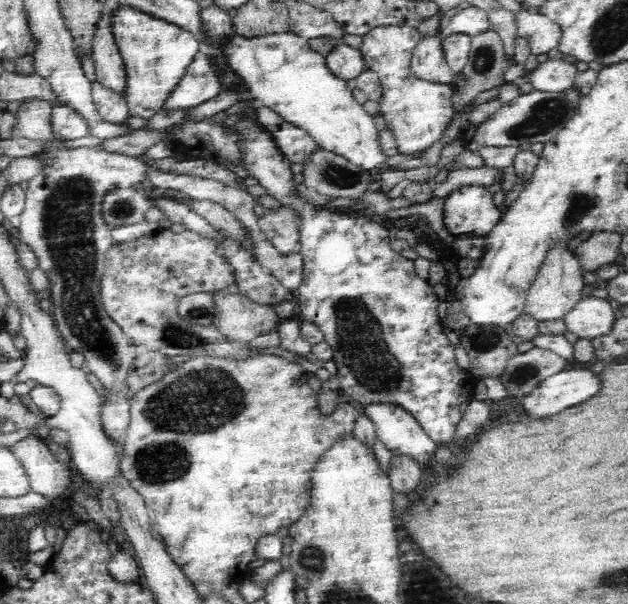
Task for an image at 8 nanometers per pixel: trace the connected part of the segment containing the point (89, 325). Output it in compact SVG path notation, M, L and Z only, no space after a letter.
M44 144L44 150L34 152L31 158L41 160L41 167L34 173L34 176L27 180L25 208L19 216L21 242L30 246L32 254L36 256L37 267L44 270L49 278L48 288L52 290L50 313L62 341L69 349L82 354L85 360L84 369L92 372L102 384L102 400L99 400L101 430L107 436L107 440L113 442L115 448L123 448L129 427L130 383L128 383L128 374L133 368L134 360L138 358L138 351L137 345L123 332L122 327L110 318L101 299L99 288L103 275L103 256L114 242L99 208L102 196L106 192L120 188L135 188L139 182L148 179L148 172L154 166L148 160L142 160L140 156L110 152L100 147L90 148L90 146L46 148Z

